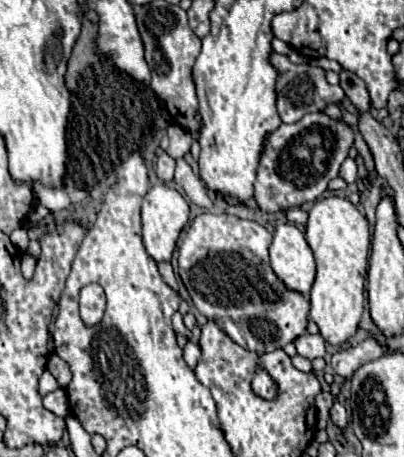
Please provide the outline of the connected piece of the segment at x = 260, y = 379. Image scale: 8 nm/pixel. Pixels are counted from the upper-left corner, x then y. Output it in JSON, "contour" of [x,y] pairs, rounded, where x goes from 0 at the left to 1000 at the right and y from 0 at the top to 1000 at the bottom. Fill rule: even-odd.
{"contour":[[[653,805],[634,810],[634,818],[624,827],[624,853],[629,853],[629,862],[639,862],[653,875],[678,875],[688,867],[688,845],[668,827],[668,818],[658,818]]]}

